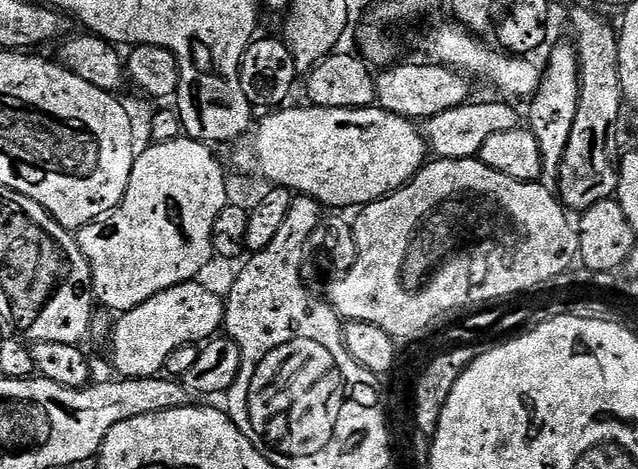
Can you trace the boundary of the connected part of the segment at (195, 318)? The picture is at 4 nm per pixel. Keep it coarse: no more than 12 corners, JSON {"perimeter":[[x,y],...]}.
{"perimeter":[[201,282],[170,286],[112,332],[121,377],[159,376],[170,354],[224,328]]}

